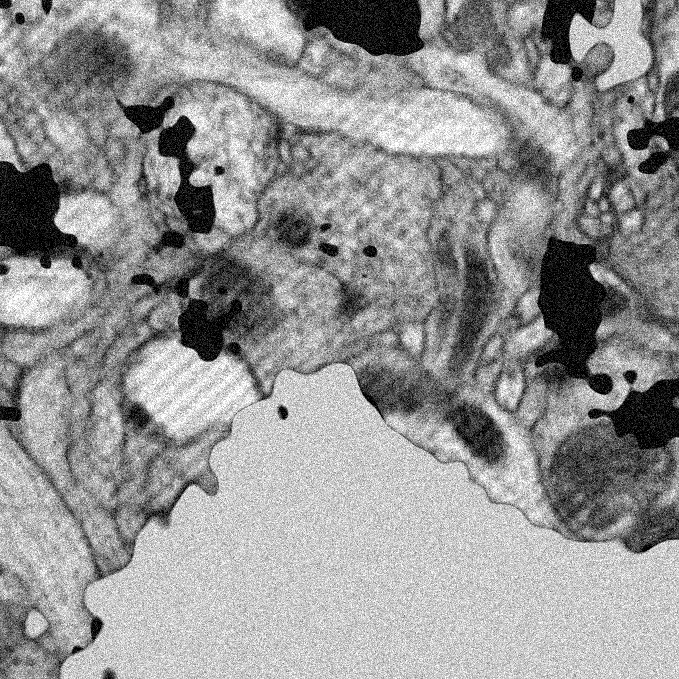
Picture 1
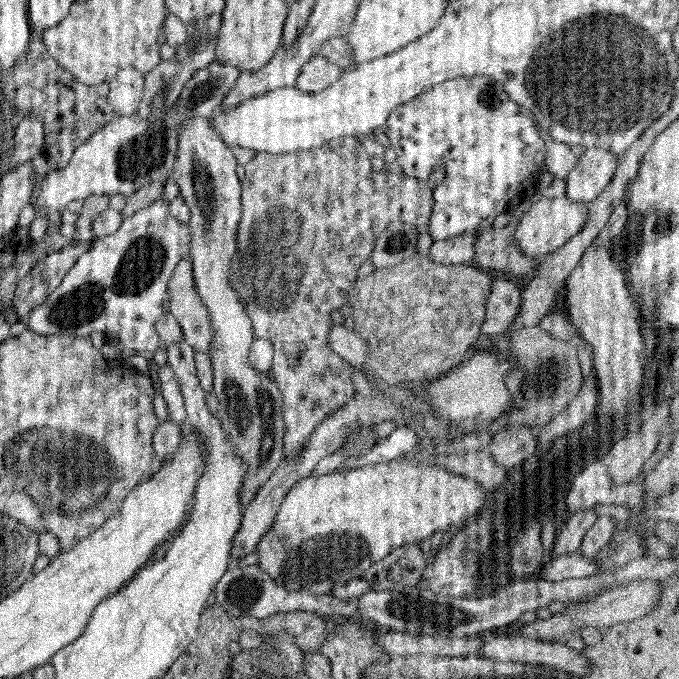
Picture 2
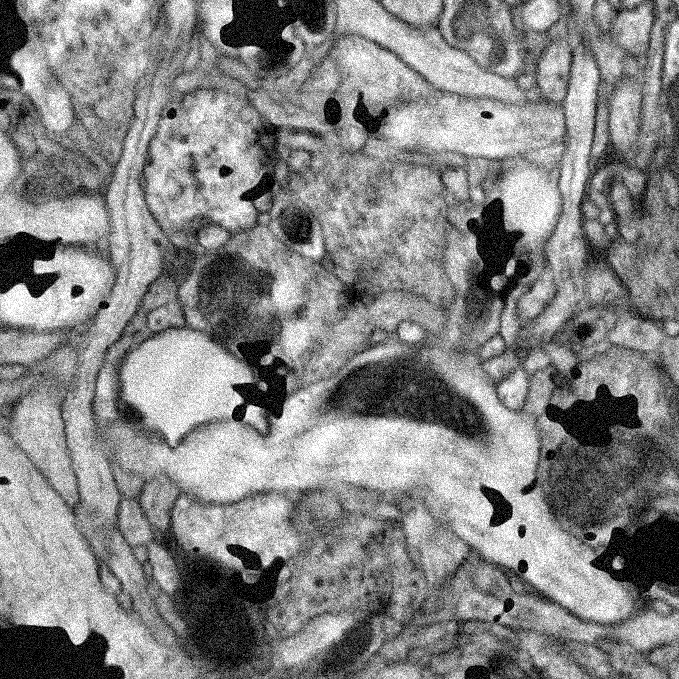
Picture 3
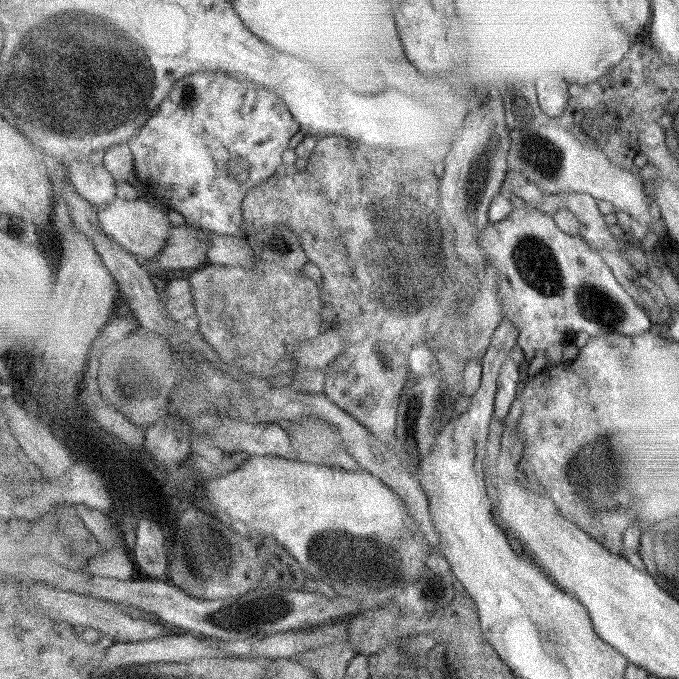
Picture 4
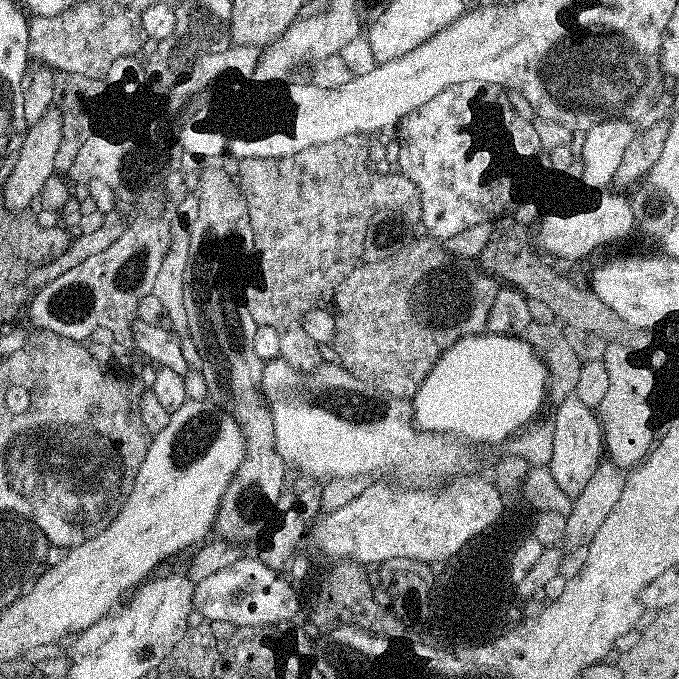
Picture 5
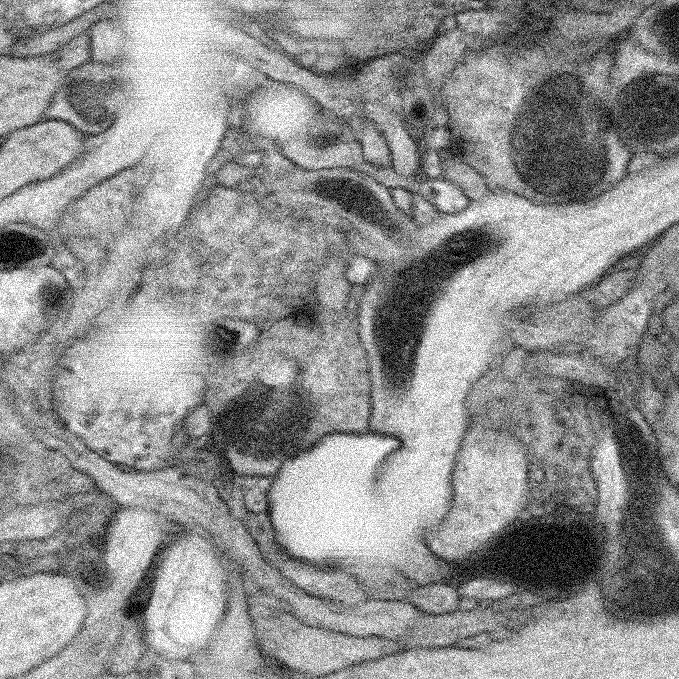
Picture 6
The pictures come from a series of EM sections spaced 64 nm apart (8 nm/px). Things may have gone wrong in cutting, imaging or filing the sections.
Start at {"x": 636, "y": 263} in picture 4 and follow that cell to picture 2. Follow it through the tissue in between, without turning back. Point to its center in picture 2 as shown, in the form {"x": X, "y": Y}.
{"x": 94, "y": 203}

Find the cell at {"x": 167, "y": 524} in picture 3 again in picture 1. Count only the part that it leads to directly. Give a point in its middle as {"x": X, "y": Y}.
{"x": 165, "y": 484}

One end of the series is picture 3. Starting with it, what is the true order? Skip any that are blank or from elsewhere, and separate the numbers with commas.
3, 6, 1, 5, 2, 4

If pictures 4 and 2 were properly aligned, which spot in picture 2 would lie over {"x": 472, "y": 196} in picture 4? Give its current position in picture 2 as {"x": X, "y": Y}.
{"x": 206, "y": 196}

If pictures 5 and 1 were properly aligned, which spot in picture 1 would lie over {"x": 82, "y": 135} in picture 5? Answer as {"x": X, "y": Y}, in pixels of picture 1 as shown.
{"x": 596, "y": 135}

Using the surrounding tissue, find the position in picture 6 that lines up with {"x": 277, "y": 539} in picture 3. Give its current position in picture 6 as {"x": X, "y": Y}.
{"x": 503, "y": 470}

